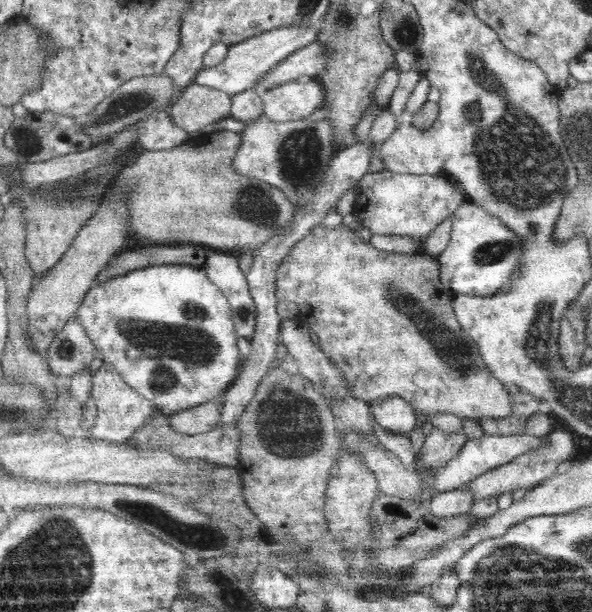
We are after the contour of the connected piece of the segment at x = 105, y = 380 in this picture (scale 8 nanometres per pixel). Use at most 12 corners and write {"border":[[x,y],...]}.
{"border":[[105,360],[93,376],[94,439],[127,442],[158,409]]}

